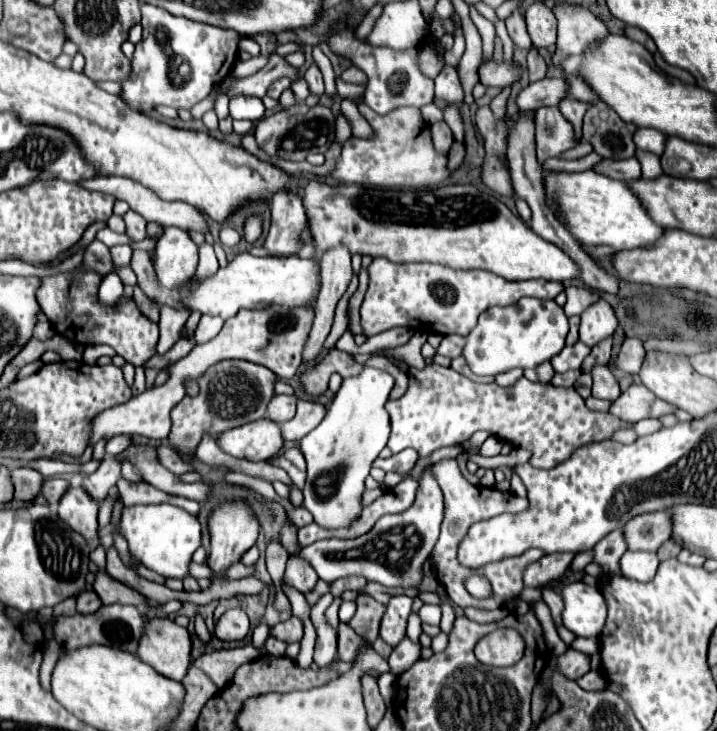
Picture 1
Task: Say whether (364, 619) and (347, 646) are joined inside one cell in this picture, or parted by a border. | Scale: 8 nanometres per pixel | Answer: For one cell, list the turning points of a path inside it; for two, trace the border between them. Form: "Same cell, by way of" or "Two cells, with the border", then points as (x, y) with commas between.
Two cells, with the border (348, 624), (358, 635), (360, 635), (360, 637), (363, 637), (369, 644)

